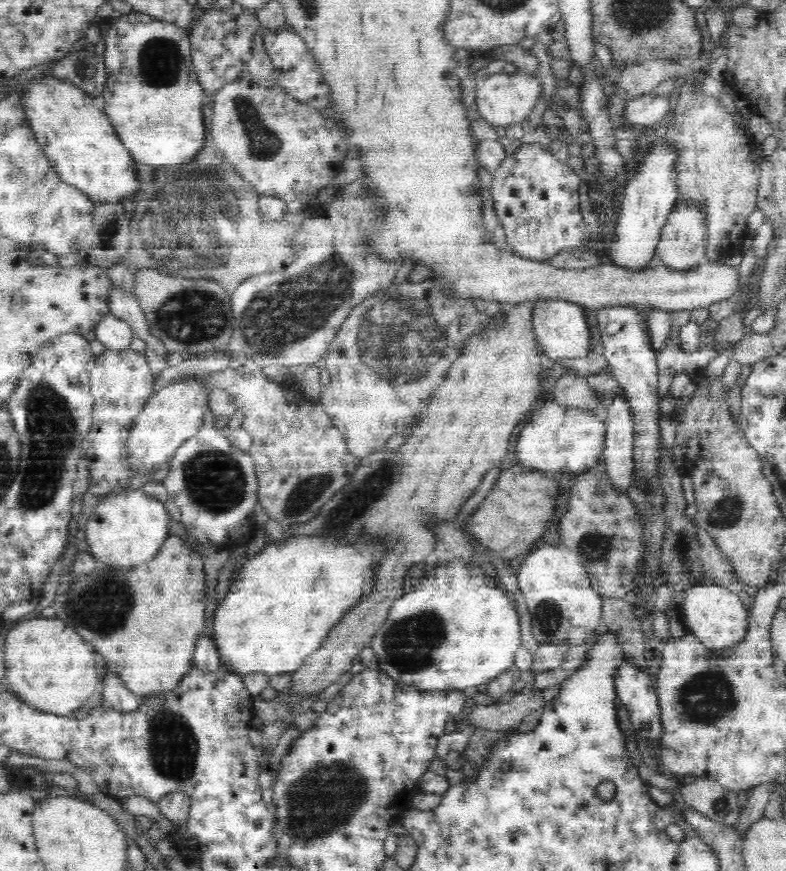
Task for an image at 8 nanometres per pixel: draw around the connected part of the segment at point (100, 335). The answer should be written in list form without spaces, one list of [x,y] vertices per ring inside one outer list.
[[[115,315],[102,319],[95,328],[95,334],[95,338],[102,342],[107,349],[117,351],[128,349],[135,335],[128,322]]]

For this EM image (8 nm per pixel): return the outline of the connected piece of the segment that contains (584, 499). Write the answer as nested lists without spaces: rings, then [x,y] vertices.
[[[603,463],[576,476],[577,481],[572,487],[567,511],[557,525],[562,544],[576,553],[582,561],[591,580],[591,587],[606,599],[626,599],[632,589],[632,576],[636,572],[636,562],[642,552],[642,531],[640,531],[634,502],[628,494],[620,494],[608,483]]]

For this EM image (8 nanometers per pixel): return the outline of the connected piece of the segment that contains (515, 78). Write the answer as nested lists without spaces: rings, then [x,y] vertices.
[[[517,69],[510,73],[496,73],[481,79],[475,90],[475,102],[479,114],[497,129],[506,128],[511,124],[524,123],[538,98],[542,94],[542,82],[536,73]]]

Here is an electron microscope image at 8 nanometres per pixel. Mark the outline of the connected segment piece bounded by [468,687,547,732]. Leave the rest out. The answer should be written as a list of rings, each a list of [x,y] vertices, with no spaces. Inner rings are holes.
[[[527,687],[521,691],[515,691],[507,701],[501,699],[492,705],[476,705],[468,714],[469,722],[490,731],[515,731],[523,718],[546,704],[542,690]]]

